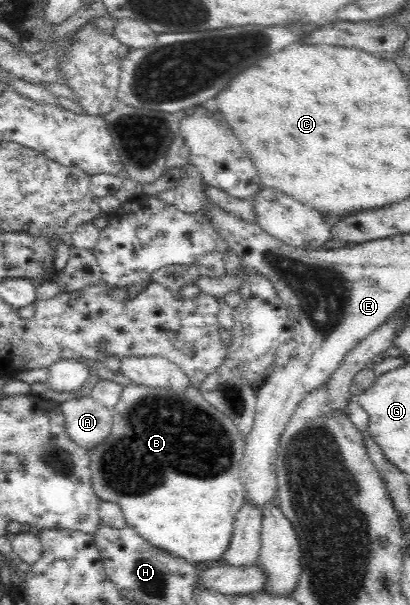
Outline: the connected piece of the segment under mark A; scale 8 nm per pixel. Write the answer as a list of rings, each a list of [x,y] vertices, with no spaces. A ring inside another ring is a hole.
[[[93,397],[68,398],[60,405],[66,432],[81,448],[90,450],[101,444],[102,439],[111,432],[112,409],[105,408]]]

